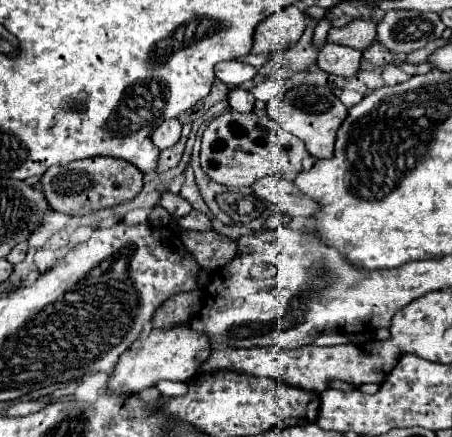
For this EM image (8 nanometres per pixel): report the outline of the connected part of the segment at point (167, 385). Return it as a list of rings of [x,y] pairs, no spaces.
[[[161,381],[157,385],[157,389],[165,395],[165,397],[179,397],[187,393],[187,383],[173,383],[173,381]]]

